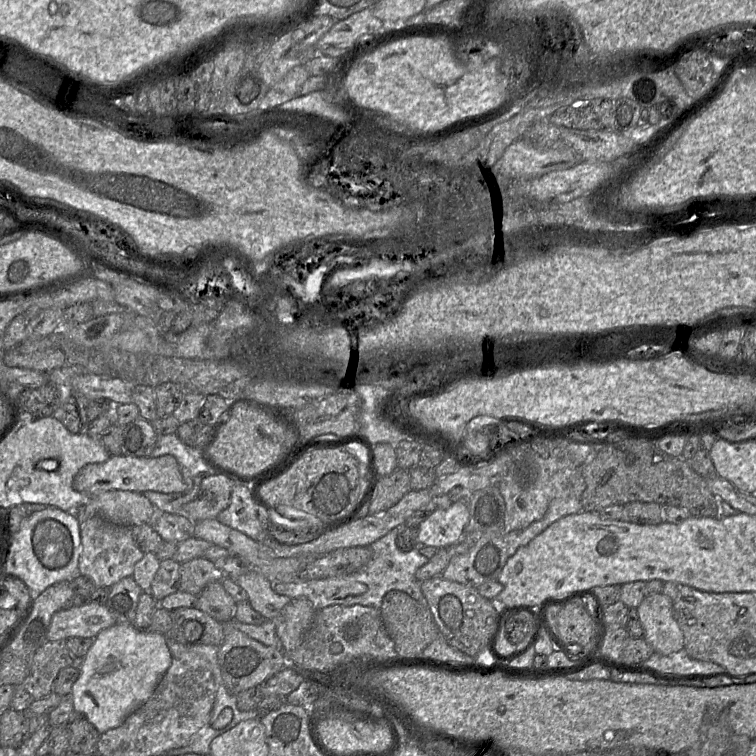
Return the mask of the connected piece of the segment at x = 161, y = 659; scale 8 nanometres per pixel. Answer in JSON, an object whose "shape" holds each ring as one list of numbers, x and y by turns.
{"shape":[[115,624,98,633,84,658,75,659,80,671,71,693,75,713,83,715,100,734,103,734,120,726,131,713,152,696,171,666,173,655,167,646,164,634,141,630,133,624]]}

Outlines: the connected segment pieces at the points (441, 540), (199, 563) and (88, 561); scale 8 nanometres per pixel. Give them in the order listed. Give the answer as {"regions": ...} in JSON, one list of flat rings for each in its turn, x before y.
{"regions":[[[464,500,452,502,446,509,437,509,418,526,418,542,436,548,455,544,463,536,470,518]],[[204,557,180,564,180,590,198,596,210,583,221,581,225,574,213,561]],[[92,516,81,520,81,546,78,573,92,579,97,587,111,587,124,577,132,576,135,564,145,554,136,544,131,527,113,524,101,516]]]}

